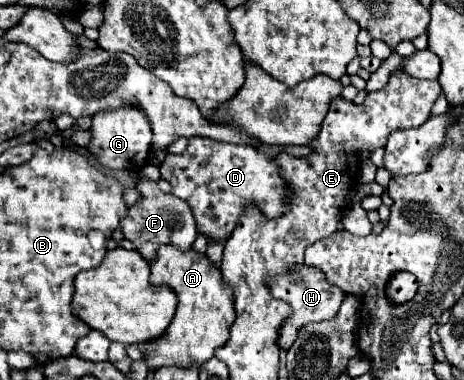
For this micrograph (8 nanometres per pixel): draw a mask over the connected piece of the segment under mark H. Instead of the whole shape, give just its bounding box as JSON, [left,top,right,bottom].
[265,265,345,351]

